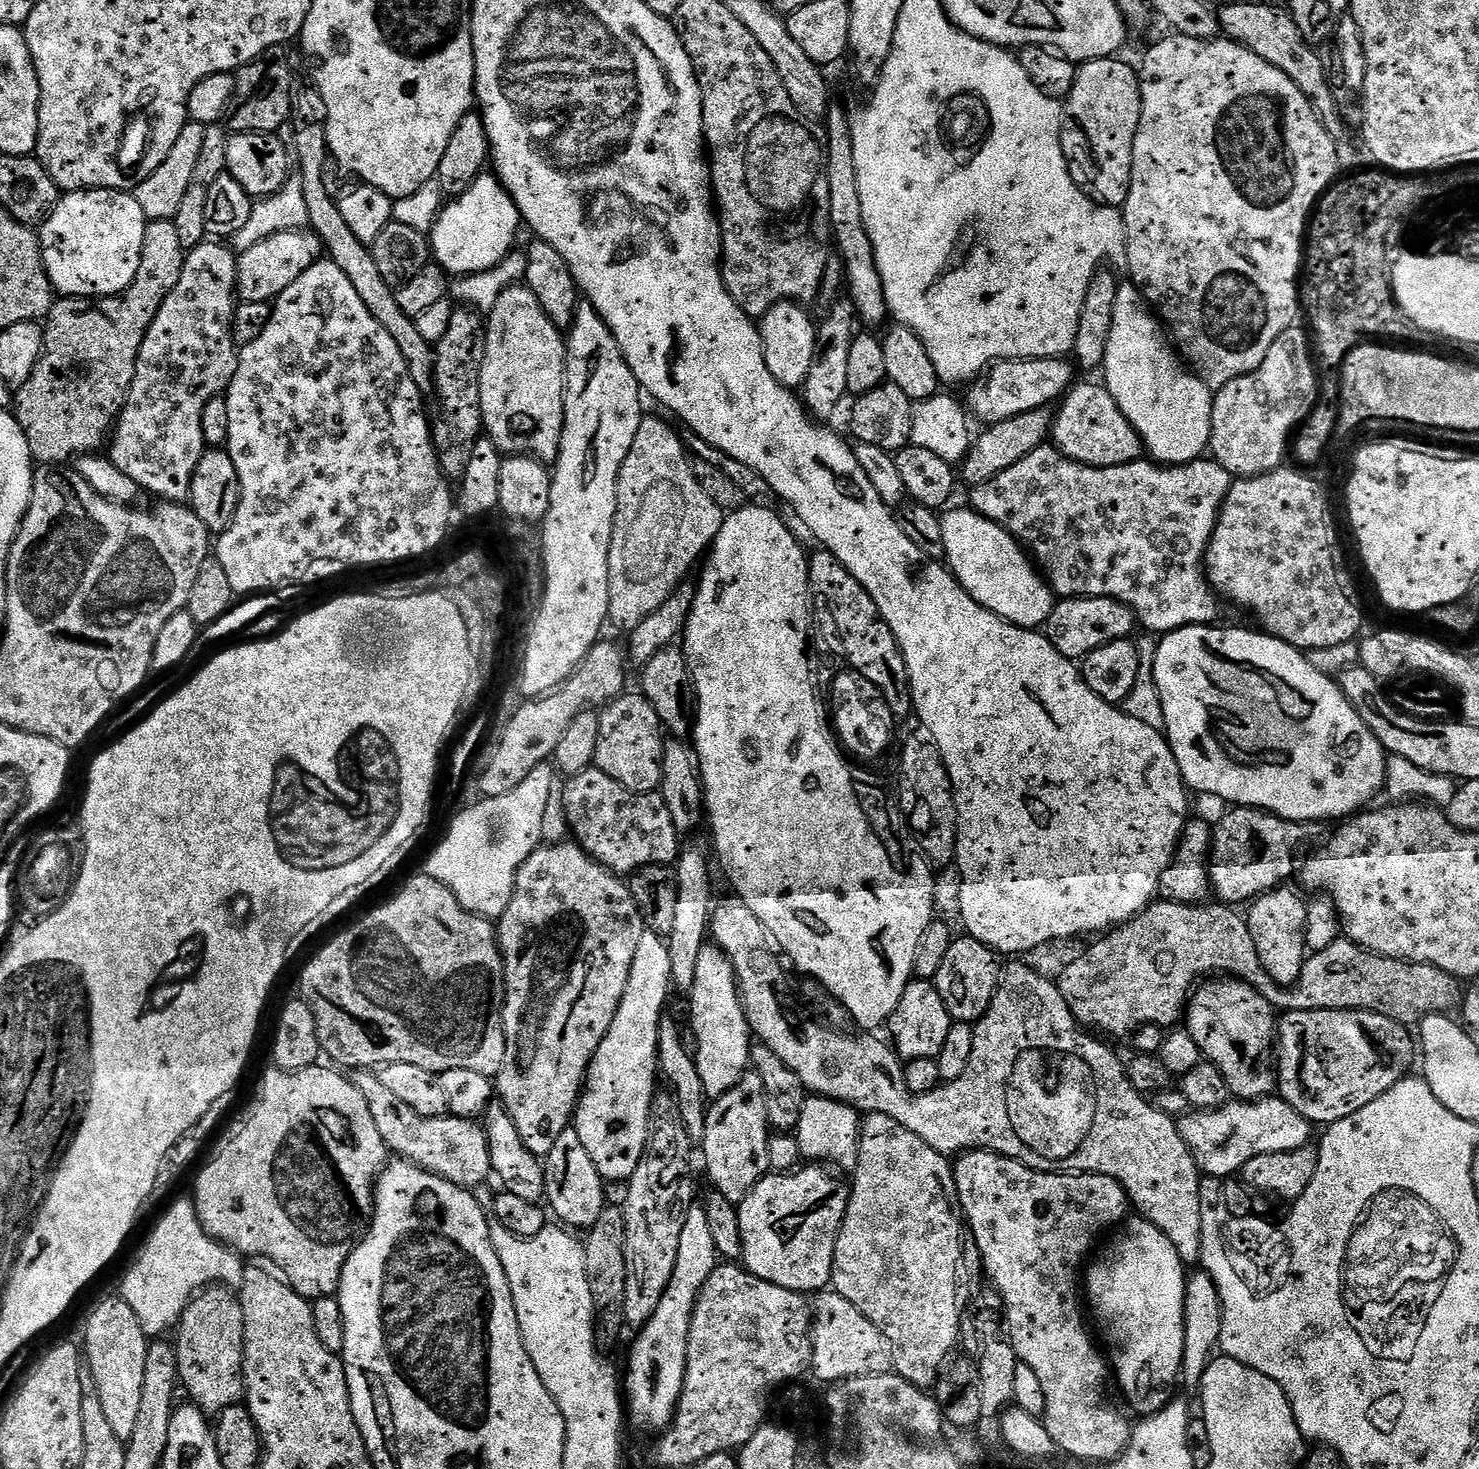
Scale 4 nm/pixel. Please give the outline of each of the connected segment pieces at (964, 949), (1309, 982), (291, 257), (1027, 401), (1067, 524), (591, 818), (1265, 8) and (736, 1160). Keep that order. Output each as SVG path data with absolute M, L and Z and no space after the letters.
M969 936L953 939L932 981L955 1023L975 1023L984 1016L1000 984L1002 962L992 948Z
M1163 898L1157 899L1155 902L1148 905L1134 918L1130 918L1124 924L1118 924L1115 928L1103 933L1088 949L1085 950L1081 956L1076 956L1064 969L1060 972L1060 980L1058 979L1058 987L1062 998L1066 998L1066 1002L1070 1006L1073 1016L1076 1017L1077 1025L1083 1026L1088 1030L1095 1030L1097 1033L1108 1036L1124 1036L1124 1038L1131 1037L1132 1033L1140 1027L1141 1024L1157 1024L1159 1028L1165 1030L1171 1029L1173 1026L1181 1023L1182 1013L1186 1008L1186 1001L1189 999L1190 993L1197 987L1198 981L1201 978L1211 977L1213 974L1223 974L1228 978L1235 978L1237 980L1245 980L1250 986L1254 986L1258 991L1268 999L1272 1007L1284 1012L1301 1012L1302 1010L1346 1010L1347 1012L1377 1012L1386 1018L1395 1020L1397 1024L1405 1026L1419 1025L1421 1020L1432 1013L1451 1013L1451 1008L1461 1003L1462 1000L1462 984L1455 976L1446 974L1446 970L1438 970L1438 966L1433 964L1411 964L1405 960L1395 960L1394 958L1386 958L1379 956L1376 952L1367 952L1364 948L1360 948L1350 939L1341 938L1334 941L1330 946L1326 946L1326 950L1321 952L1311 953L1305 959L1302 966L1302 974L1296 980L1295 984L1285 986L1276 984L1271 978L1270 974L1266 974L1266 970L1261 966L1258 958L1258 950L1254 950L1254 938L1250 938L1250 930L1248 929L1247 919L1243 915L1240 916L1235 907L1229 906L1223 902L1205 902L1202 904L1179 904L1173 900L1165 900Z
M311 230L278 232L249 249L241 251L236 261L236 287L239 299L243 302L262 302L267 304L298 278L310 266L321 259L322 245L319 236Z
M1051 356L1050 358L1030 358L1029 360L1001 360L989 367L987 369L986 375L983 377L984 385L981 386L980 389L977 390L976 396L972 396L969 398L968 402L966 401L967 407L970 409L972 407L972 412L974 415L977 416L978 419L981 420L981 425L987 426L989 424L997 424L998 422L1006 422L1006 418L1014 418L1018 414L1024 414L1026 412L1029 412L1030 410L1038 409L1047 407L1048 405L1051 405L1051 400L1053 402L1059 401L1061 397L1065 395L1073 387L1074 379L1072 380L1072 368L1073 365L1069 363L1067 359L1058 357L1058 356Z
M1041 446L1034 449L1030 454L1026 454L1026 458L1014 462L1014 466L1002 470L997 476L985 481L984 484L975 485L971 489L972 501L970 501L970 507L973 512L984 516L990 522L1001 524L1019 544L1027 549L1031 559L1038 565L1048 587L1057 597L1105 596L1111 600L1117 600L1132 609L1132 615L1138 621L1139 627L1141 624L1142 627L1149 628L1152 632L1167 634L1176 632L1180 628L1212 626L1217 623L1216 604L1218 605L1218 597L1208 585L1208 577L1204 567L1204 552L1208 548L1216 520L1220 517L1220 507L1224 505L1224 499L1233 479L1233 476L1227 470L1211 458L1201 458L1191 460L1188 464L1171 466L1161 466L1141 458L1133 464L1110 466L1105 470L1074 462L1063 456L1061 452L1056 451L1055 447Z
M598 767L585 768L567 777L564 784L564 816L572 827L575 843L585 852L590 853L604 868L617 874L631 874L648 864L668 862L681 851L681 833L676 831L674 818L670 818L670 810L666 810L666 802L659 791L633 791L625 784L619 784Z
M1234 2L1230 6L1219 9L1220 31L1227 39L1249 48L1258 58L1266 58L1270 66L1278 66L1294 86L1306 94L1306 98L1312 103L1312 109L1324 123L1324 129L1333 138L1340 138L1344 132L1344 120L1341 111L1336 107L1332 98L1332 91L1328 85L1328 73L1325 61L1316 57L1317 49L1312 47L1307 40L1303 40L1300 31L1294 26L1291 15L1272 4L1240 4Z
M753 1070L745 1071L739 1082L726 1094L715 1097L711 1101L706 1126L704 1127L704 1168L708 1171L708 1176L712 1179L711 1187L715 1191L722 1193L731 1204L739 1206L750 1194L752 1187L759 1180L769 1175L768 1166L768 1137L770 1135L770 1125L766 1114L766 1094L762 1086L762 1078Z

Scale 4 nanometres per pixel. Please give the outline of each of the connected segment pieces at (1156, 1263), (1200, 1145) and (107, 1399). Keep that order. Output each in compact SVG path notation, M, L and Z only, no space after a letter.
M1143 1218L1132 1219L1123 1221L1122 1227L1116 1230L1121 1232L1111 1233L1112 1241L1095 1253L1096 1261L1094 1256L1087 1265L1086 1304L1089 1309L1092 1307L1096 1311L1096 1320L1104 1327L1104 1336L1108 1339L1106 1352L1110 1357L1110 1368L1114 1373L1115 1383L1116 1380L1120 1383L1121 1394L1128 1399L1128 1404L1134 1411L1151 1414L1163 1410L1165 1404L1173 1399L1172 1383L1181 1379L1186 1266L1182 1258L1178 1258L1174 1242L1170 1242L1170 1238L1166 1238L1166 1234L1158 1230L1158 1226Z
M1279 1098L1259 1100L1229 1099L1220 1108L1189 1111L1189 1116L1179 1117L1180 1133L1191 1150L1194 1162L1208 1178L1232 1178L1250 1158L1271 1152L1293 1152L1309 1147L1308 1140L1314 1132L1313 1125L1298 1110Z
M112 1294L100 1300L92 1308L88 1321L84 1324L84 1344L82 1352L86 1357L86 1367L94 1374L94 1382L98 1386L98 1394L102 1398L102 1411L110 1421L114 1434L127 1441L134 1434L134 1425L138 1422L138 1410L142 1406L142 1382L146 1379L146 1354L150 1337L142 1330L142 1322L130 1310L130 1305L119 1294Z

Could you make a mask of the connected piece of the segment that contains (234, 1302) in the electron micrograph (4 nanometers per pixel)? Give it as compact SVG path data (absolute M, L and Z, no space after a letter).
M215 1283L201 1288L186 1310L180 1315L180 1323L174 1329L174 1347L178 1362L178 1380L188 1391L187 1399L204 1411L209 1418L219 1416L220 1412L230 1406L241 1403L244 1395L244 1315L240 1297L231 1287Z

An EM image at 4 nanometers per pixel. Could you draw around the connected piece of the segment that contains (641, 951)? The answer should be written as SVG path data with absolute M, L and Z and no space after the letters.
M645 930L642 938L638 938L638 950L634 950L634 962L630 966L630 978L626 982L618 1014L614 1014L614 1022L610 1022L610 1030L606 1030L606 1038L602 1038L590 1062L574 1113L574 1127L578 1138L582 1138L586 1154L594 1158L594 1166L598 1166L605 1181L628 1180L634 1174L634 1170L638 1170L638 1162L644 1157L644 1148L648 1145L648 1115L652 1109L652 1097L658 1091L656 1080L658 1081L660 1063L660 1021L665 1019L664 1003L668 1000L671 988L672 971L668 941L656 932Z

